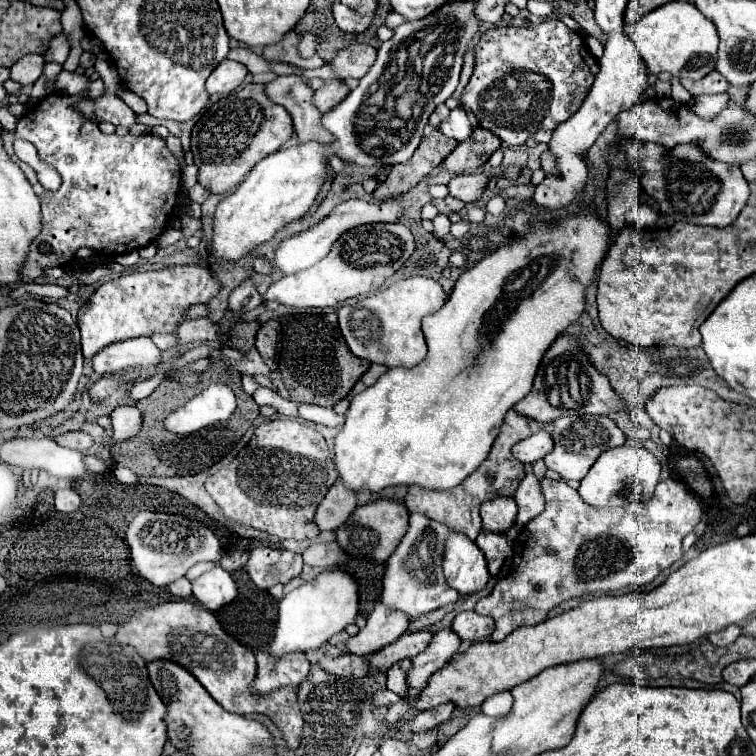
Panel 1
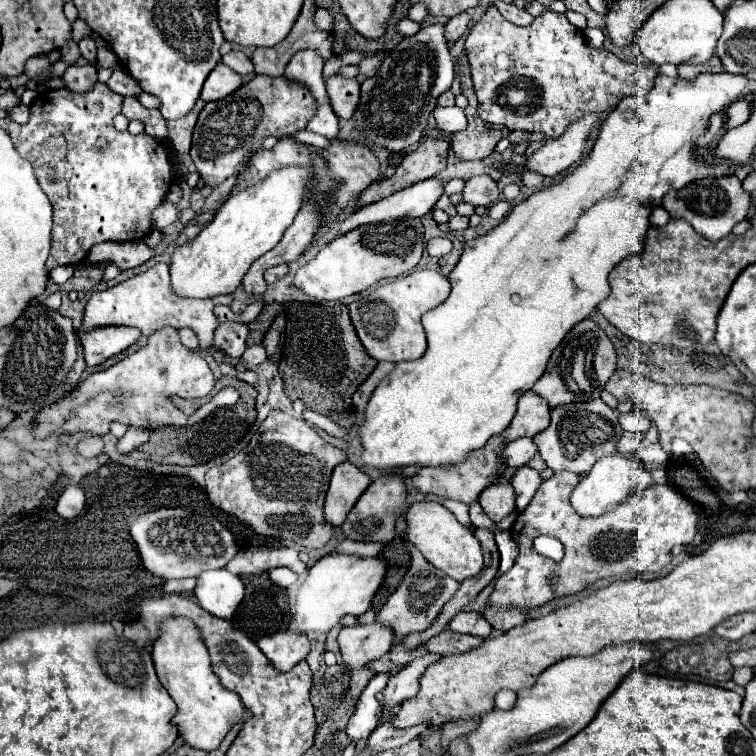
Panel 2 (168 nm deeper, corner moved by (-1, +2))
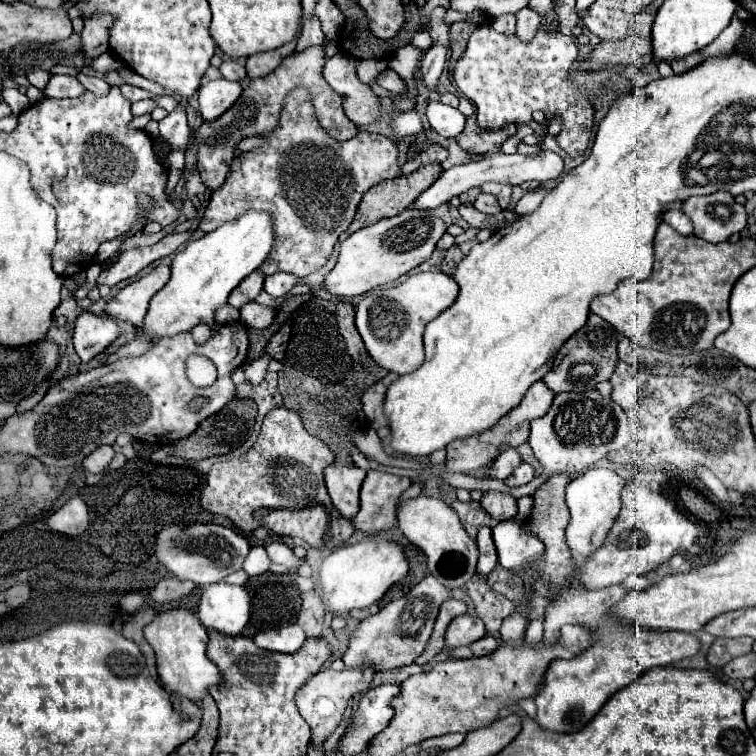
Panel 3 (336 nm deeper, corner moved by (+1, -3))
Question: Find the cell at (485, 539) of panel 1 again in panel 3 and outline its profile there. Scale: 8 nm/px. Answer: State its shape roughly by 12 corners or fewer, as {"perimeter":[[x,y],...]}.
{"perimeter":[[489,527],[477,533],[477,575],[487,577],[497,565]]}

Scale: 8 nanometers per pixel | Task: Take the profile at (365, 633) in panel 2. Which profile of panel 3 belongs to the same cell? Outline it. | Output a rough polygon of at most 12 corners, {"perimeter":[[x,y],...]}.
{"perimeter":[[373,665],[321,669],[297,693],[311,741],[337,729],[347,701],[371,687]]}

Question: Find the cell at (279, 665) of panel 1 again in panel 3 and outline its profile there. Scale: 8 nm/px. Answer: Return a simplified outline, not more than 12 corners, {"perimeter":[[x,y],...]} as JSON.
{"perimeter":[[299,625],[257,633],[257,647],[295,653],[307,637]]}

